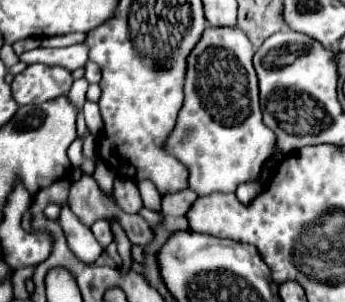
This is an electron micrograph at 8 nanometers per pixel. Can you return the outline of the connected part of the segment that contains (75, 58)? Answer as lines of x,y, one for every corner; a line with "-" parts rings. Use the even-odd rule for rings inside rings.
76,44
68,48
36,48
20,54
20,62
28,66
38,62
46,66
62,66
72,72
88,62
88,48
84,48
84,44

